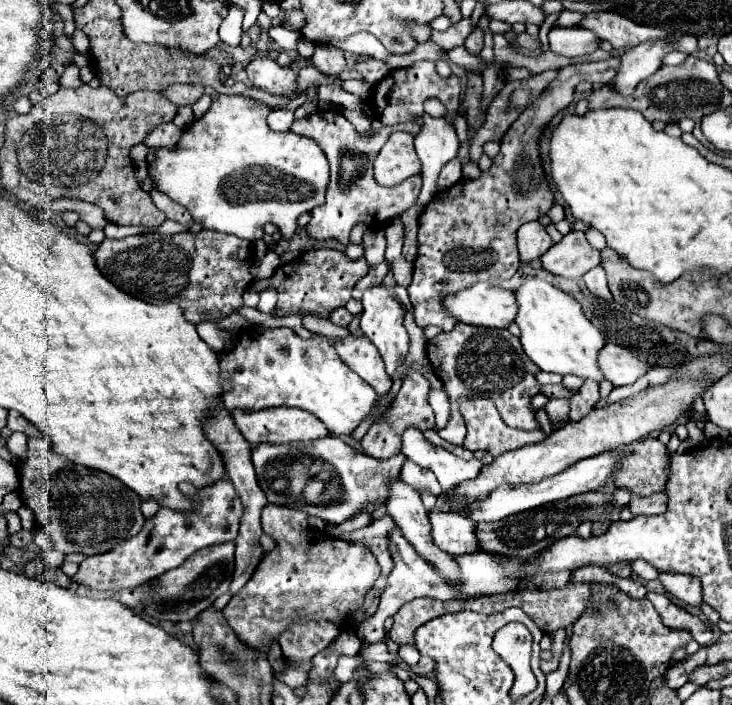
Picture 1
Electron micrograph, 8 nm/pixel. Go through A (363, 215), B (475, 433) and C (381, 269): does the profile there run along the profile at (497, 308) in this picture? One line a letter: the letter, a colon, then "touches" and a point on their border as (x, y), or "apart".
A: apart
B: apart
C: apart

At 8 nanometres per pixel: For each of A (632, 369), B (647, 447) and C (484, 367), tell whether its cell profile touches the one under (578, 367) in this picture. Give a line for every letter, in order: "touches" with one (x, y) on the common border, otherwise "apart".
A: touches (598, 362)
B: apart
C: touches (527, 355)

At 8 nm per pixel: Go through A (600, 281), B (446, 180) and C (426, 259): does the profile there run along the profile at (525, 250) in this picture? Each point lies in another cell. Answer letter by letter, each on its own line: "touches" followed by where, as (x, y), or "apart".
A: apart
B: apart
C: touches (516, 238)

